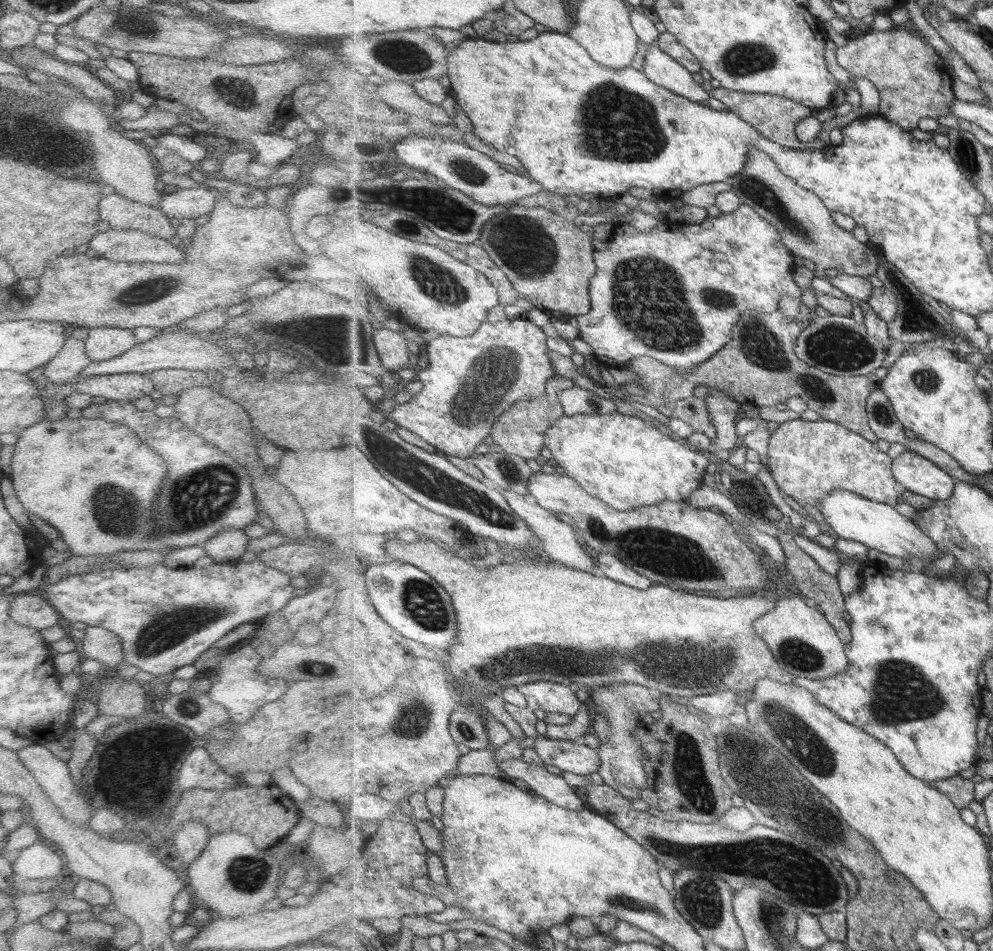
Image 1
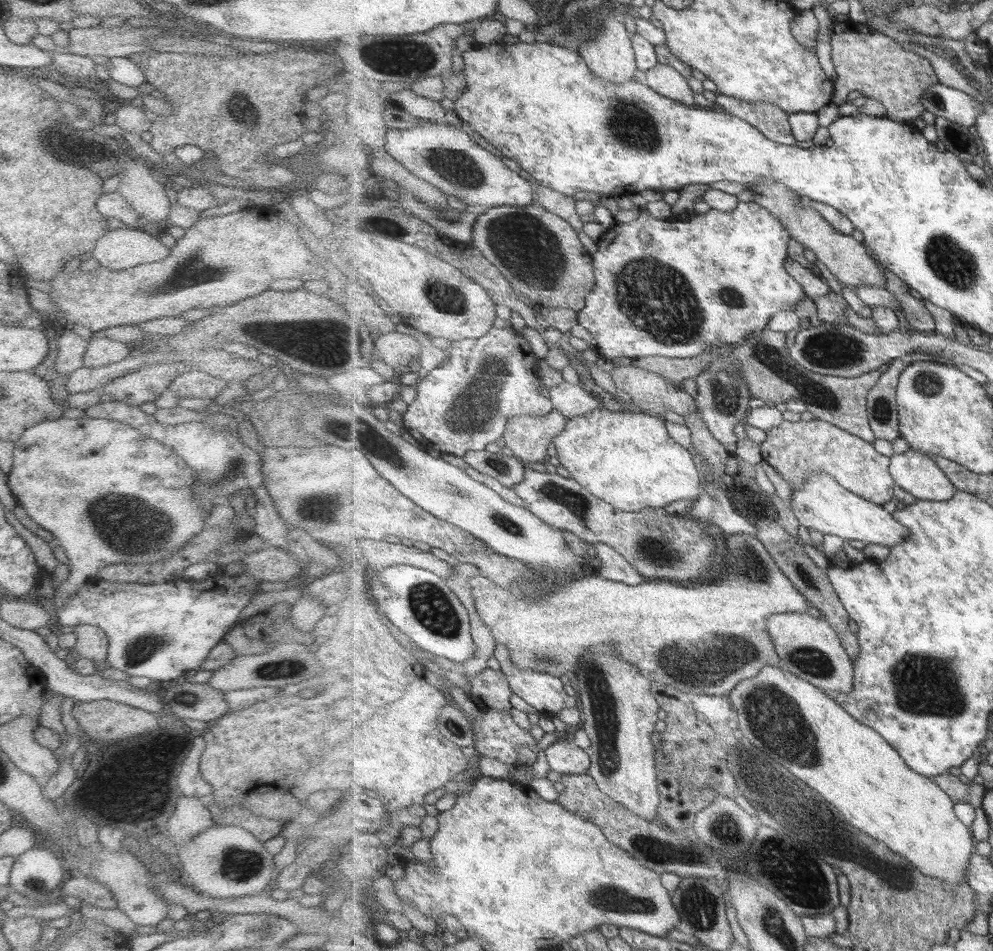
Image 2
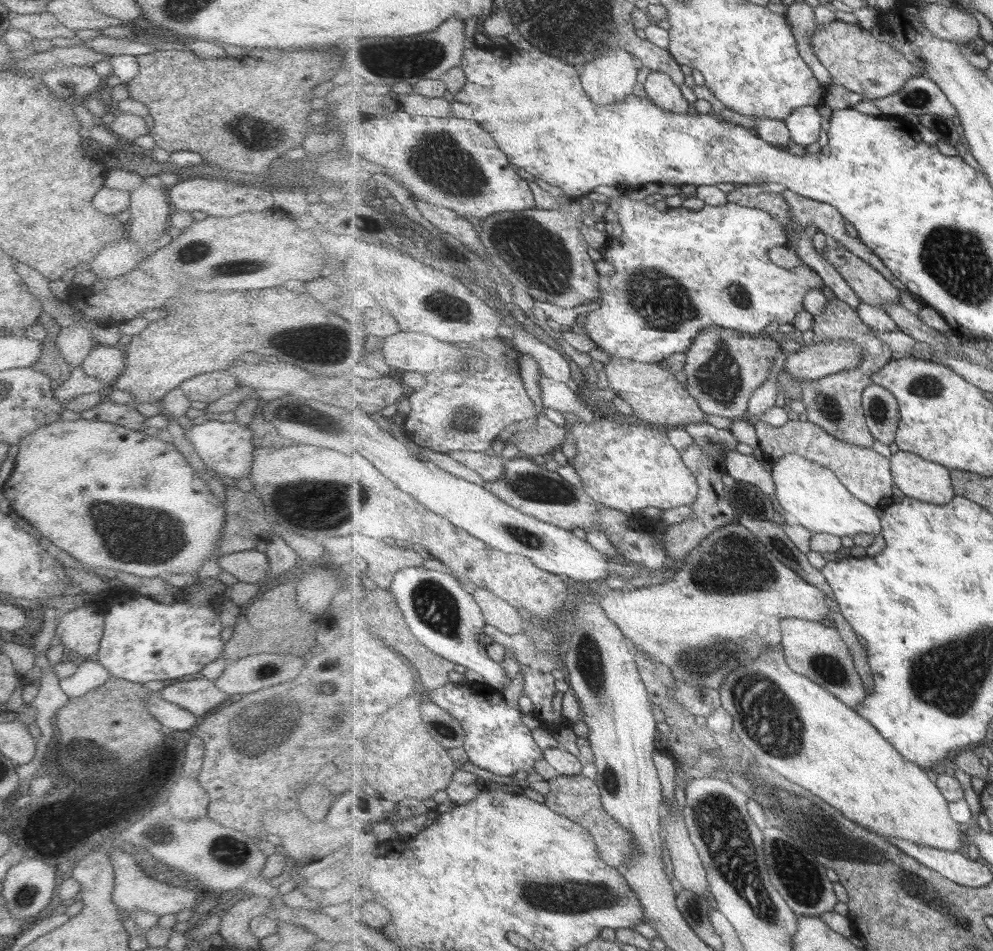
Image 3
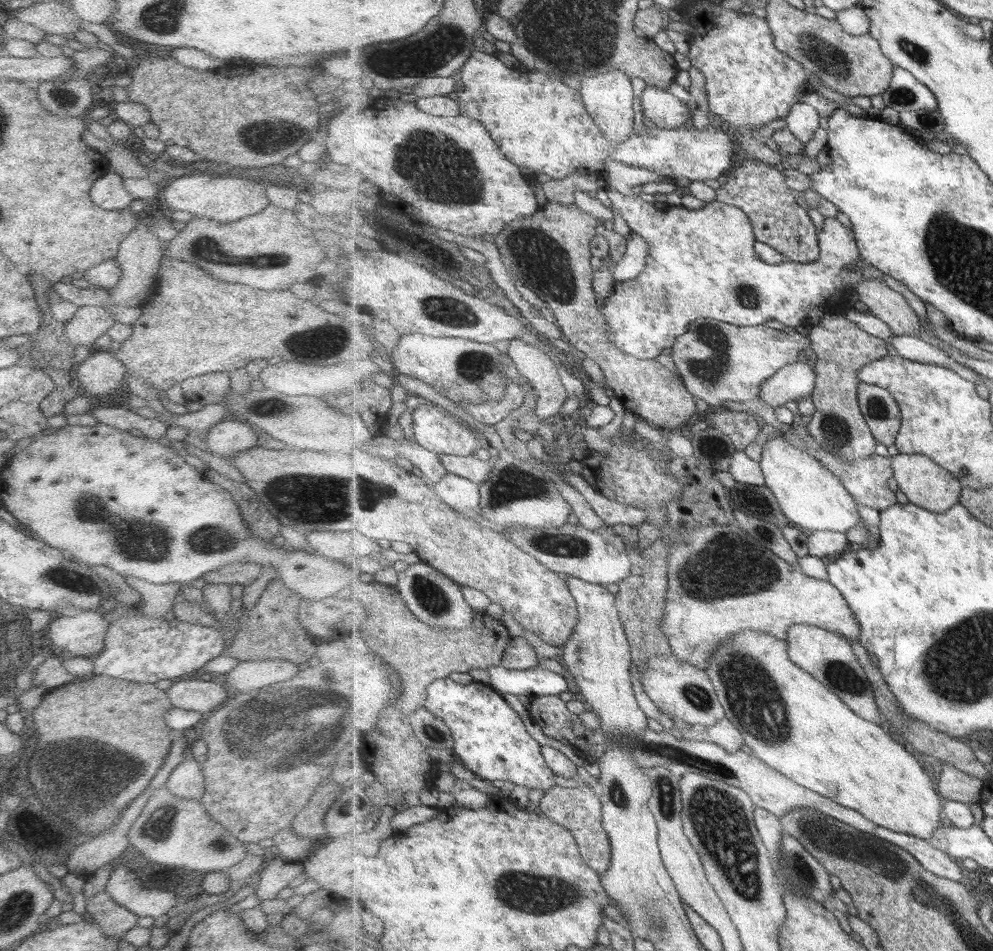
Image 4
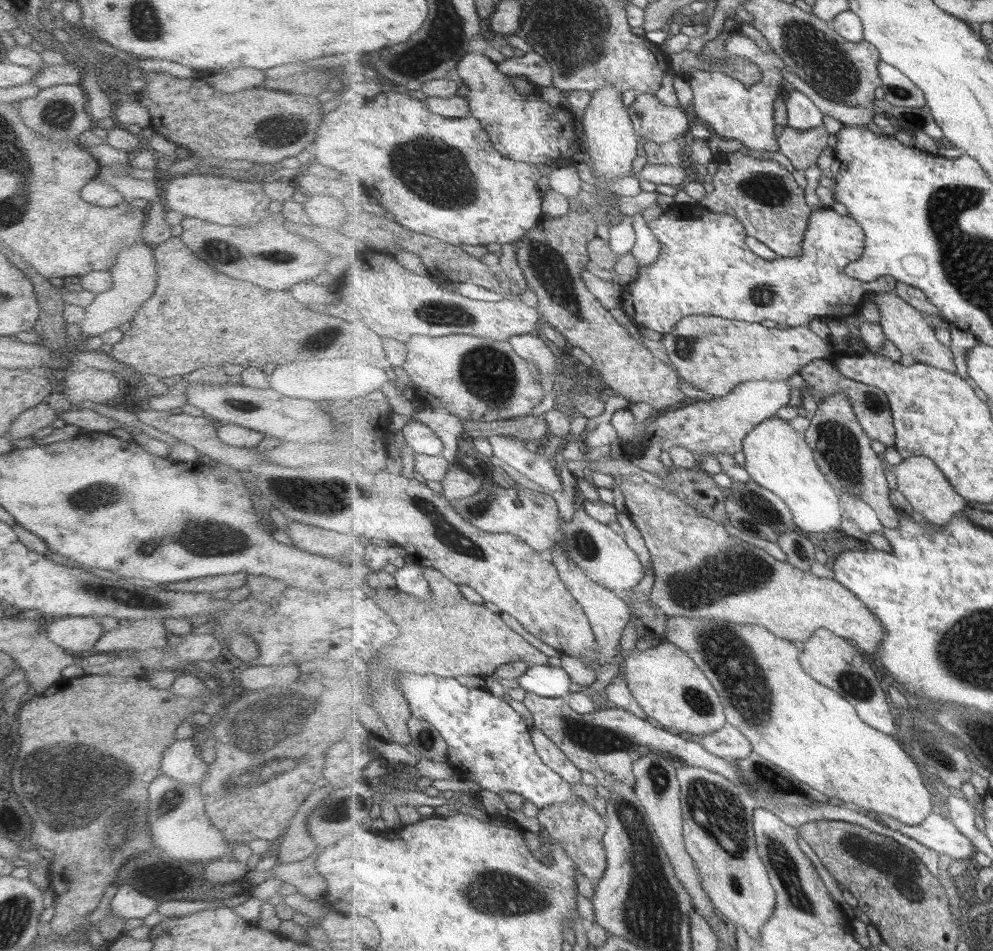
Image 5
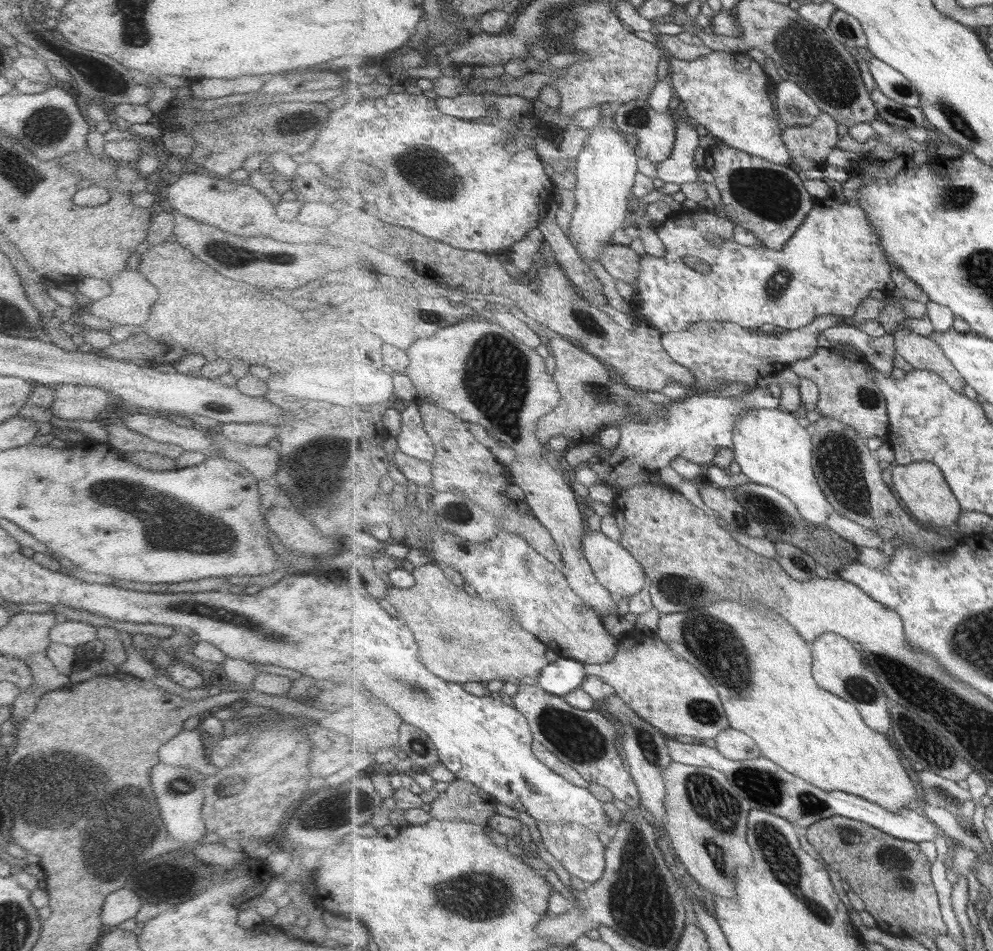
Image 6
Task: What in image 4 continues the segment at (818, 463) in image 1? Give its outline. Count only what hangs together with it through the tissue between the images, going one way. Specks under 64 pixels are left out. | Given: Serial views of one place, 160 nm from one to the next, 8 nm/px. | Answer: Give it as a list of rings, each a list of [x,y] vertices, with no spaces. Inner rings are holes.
[[[766,424],[762,425],[763,428],[756,441],[757,445],[765,446],[767,440],[771,440],[771,438],[783,438],[783,440],[787,440],[789,444],[793,444],[795,448],[807,452],[809,456],[813,456],[813,458],[825,464],[825,467],[829,468],[831,472],[838,476],[841,483],[848,489],[848,492],[852,494],[853,498],[855,498],[855,501],[862,502],[863,504],[880,511],[887,510],[897,504],[897,496],[895,496],[895,492],[889,488],[889,478],[895,474],[891,457],[885,458],[885,456],[877,456],[877,454],[875,454],[869,459],[849,463],[847,461],[841,461],[841,458],[837,457],[836,454],[831,454],[829,453],[829,450],[821,448],[821,445],[817,443],[817,440],[809,435],[809,430],[807,430],[805,425],[791,426],[791,432],[788,431],[786,434],[777,431],[777,428],[773,428],[773,426]]]

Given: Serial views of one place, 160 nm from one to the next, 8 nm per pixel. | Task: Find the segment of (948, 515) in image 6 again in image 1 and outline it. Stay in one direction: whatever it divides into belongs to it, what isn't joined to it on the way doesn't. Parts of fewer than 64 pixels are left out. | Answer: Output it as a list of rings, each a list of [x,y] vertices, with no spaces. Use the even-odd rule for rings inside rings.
[[[906,450],[900,454],[892,469],[902,489],[934,502],[948,500],[956,491],[957,482],[948,472],[915,452]]]

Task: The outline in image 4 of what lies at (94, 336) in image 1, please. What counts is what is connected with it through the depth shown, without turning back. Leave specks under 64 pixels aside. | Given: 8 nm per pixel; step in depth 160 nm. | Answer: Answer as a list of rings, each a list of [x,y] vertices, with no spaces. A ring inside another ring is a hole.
[[[93,349],[89,358],[74,366],[71,371],[71,380],[79,386],[82,393],[90,396],[103,396],[115,389],[126,373],[126,368],[112,355],[109,349]]]

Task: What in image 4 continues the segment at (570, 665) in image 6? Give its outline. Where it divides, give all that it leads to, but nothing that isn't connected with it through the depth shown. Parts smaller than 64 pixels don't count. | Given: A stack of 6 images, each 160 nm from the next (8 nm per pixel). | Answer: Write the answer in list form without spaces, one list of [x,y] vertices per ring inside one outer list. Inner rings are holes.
[[[501,664],[488,668],[487,673],[491,678],[490,686],[501,694],[509,692],[515,696],[523,694],[527,697],[536,698],[539,696],[559,696],[559,694],[569,690],[569,684],[561,672],[552,672],[540,666],[531,670],[509,670]]]

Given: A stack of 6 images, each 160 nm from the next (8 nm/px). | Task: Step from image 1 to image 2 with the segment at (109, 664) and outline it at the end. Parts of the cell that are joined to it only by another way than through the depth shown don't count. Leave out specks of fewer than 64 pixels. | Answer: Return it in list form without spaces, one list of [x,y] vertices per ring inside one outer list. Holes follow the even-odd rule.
[[[76,624],[71,633],[76,636],[74,648],[81,656],[91,661],[105,661],[108,650],[108,638],[98,627],[92,624]]]

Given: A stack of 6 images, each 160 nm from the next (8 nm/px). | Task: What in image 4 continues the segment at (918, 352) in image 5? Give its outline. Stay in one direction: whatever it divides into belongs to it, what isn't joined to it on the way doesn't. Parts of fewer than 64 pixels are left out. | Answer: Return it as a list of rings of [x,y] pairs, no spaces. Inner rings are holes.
[[[866,278],[857,282],[855,288],[868,311],[886,322],[894,336],[917,337],[920,334],[921,320],[908,298],[891,288],[885,280]]]

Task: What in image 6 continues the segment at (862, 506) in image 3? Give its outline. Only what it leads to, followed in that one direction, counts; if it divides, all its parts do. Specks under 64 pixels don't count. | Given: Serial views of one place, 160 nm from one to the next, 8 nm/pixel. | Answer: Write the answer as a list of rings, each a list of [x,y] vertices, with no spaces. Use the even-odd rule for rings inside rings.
[[[780,408],[749,409],[741,413],[733,434],[735,463],[748,482],[770,487],[783,494],[797,509],[801,518],[813,525],[824,523],[833,511],[824,490],[817,483],[812,466],[814,448],[808,428],[798,422],[798,414]]]

